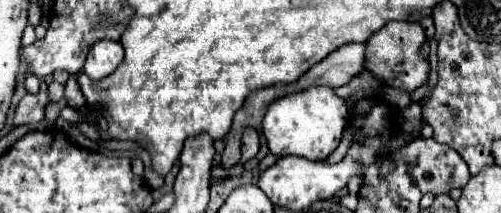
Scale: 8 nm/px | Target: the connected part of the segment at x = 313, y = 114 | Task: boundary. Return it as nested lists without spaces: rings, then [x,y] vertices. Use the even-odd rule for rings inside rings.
[[[328,86],[310,88],[274,100],[262,122],[268,148],[276,156],[304,156],[308,160],[326,160],[340,144],[342,132],[348,124],[348,108],[342,98]]]

